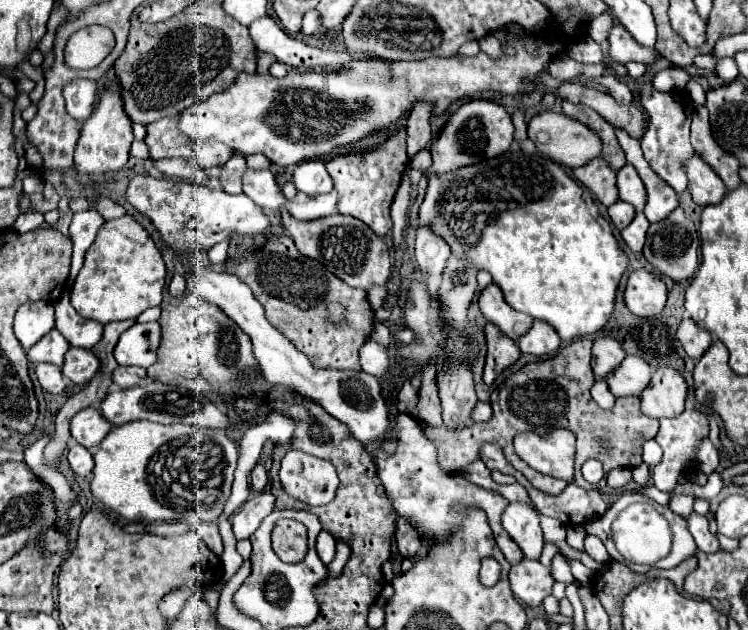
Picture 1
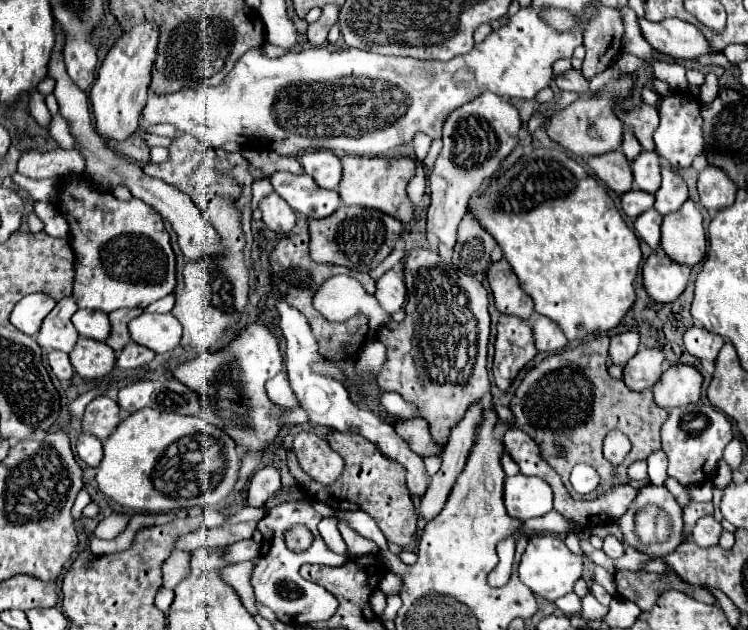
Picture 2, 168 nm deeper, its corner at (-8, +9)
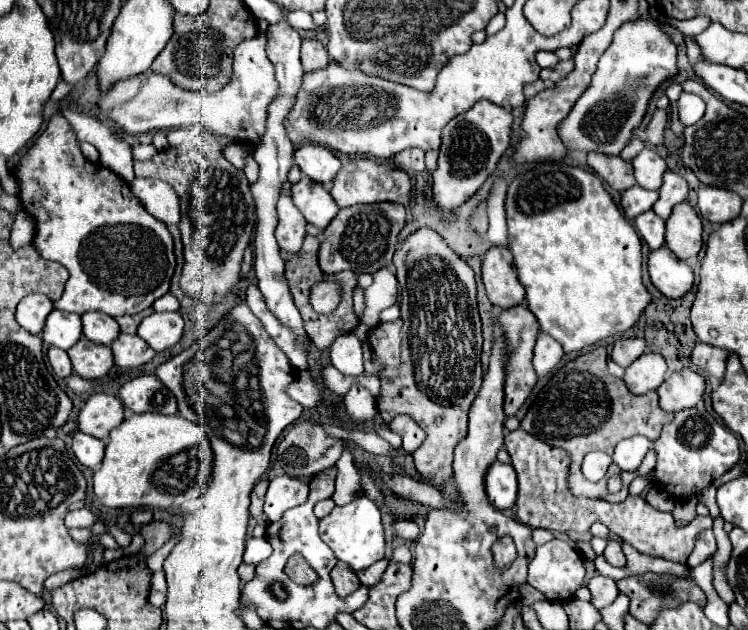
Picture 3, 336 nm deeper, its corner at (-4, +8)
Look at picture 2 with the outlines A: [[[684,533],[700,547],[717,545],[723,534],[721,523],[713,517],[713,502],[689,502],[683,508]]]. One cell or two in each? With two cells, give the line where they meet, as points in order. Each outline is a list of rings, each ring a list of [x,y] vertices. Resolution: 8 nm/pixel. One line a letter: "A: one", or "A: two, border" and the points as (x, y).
A: two, border (712, 515), (705, 514), (701, 516), (691, 528), (690, 536)

